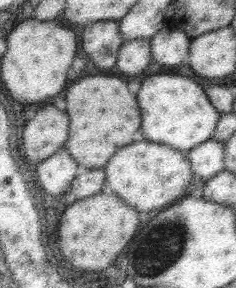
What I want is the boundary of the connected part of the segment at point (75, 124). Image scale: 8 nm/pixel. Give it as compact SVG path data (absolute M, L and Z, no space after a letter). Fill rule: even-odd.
M115 76L81 78L67 89L65 100L67 100L65 112L70 118L70 129L62 148L78 162L81 168L103 169L120 148L144 138L141 132L141 113L136 94L129 91L127 82L121 78L115 78Z

